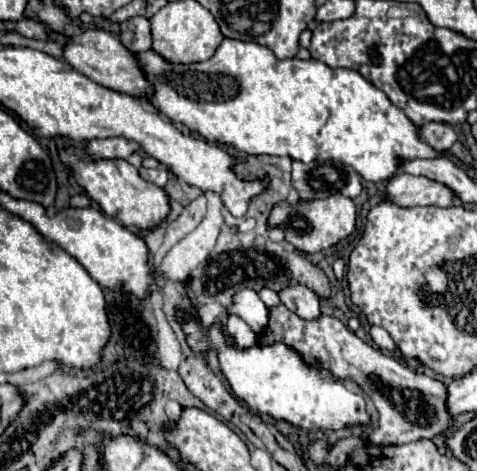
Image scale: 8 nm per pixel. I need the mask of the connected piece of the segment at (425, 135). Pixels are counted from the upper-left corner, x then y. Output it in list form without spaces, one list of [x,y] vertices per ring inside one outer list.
[[[430,122],[430,124],[420,126],[420,140],[430,144],[432,148],[436,148],[438,152],[446,152],[456,142],[456,134],[454,134],[452,126],[448,126],[448,124]]]

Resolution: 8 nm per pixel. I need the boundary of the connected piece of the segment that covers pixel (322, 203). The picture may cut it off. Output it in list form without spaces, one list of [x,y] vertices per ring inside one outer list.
[[[326,196],[324,200],[308,200],[308,202],[280,202],[270,210],[268,216],[270,228],[284,230],[284,242],[292,244],[294,250],[304,254],[314,254],[326,248],[332,248],[338,240],[350,236],[356,226],[356,206],[346,196]]]

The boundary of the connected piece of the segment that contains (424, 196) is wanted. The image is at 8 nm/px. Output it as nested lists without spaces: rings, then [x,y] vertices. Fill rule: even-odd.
[[[400,172],[396,178],[390,180],[386,196],[396,202],[398,206],[450,206],[454,204],[456,194],[450,188],[436,180],[428,180],[426,176],[412,176]]]

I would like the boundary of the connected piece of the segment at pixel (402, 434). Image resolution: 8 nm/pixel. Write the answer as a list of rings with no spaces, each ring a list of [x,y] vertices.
[[[278,304],[270,308],[268,328],[258,334],[258,344],[288,344],[296,348],[308,364],[324,364],[336,380],[350,380],[356,384],[366,398],[370,398],[378,410],[378,426],[368,436],[368,442],[374,446],[400,446],[414,440],[434,438],[438,434],[448,434],[452,428],[452,416],[446,410],[446,386],[430,376],[418,374],[398,360],[384,356],[378,348],[362,342],[354,332],[350,332],[338,318],[320,314],[316,320],[304,320],[292,310]]]

